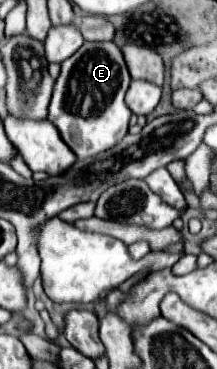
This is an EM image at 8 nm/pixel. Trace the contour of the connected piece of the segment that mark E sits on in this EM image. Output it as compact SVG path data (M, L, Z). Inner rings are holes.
M112 41L84 43L62 63L62 71L54 83L48 121L60 131L64 143L78 159L94 157L112 149L128 133L132 113L124 103L124 93L130 81L122 51Z

